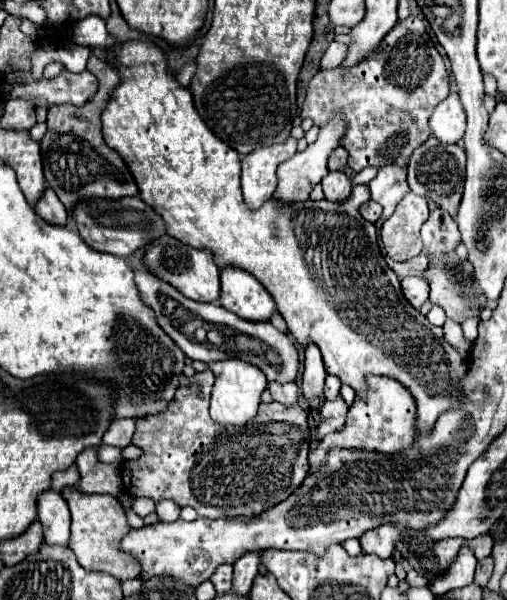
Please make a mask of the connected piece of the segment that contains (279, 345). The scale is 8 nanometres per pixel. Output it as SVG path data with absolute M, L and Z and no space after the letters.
M142 251L130 255L128 259L136 275L136 285L144 301L154 309L160 327L174 339L174 343L178 343L178 347L182 347L182 351L190 359L204 363L240 359L246 363L254 363L258 369L266 373L268 379L276 379L282 383L296 379L298 371L296 347L292 339L280 333L272 323L246 323L244 319L238 319L238 315L226 311L220 303L190 301L168 283L154 279L154 275L150 275L146 267L142 267Z

